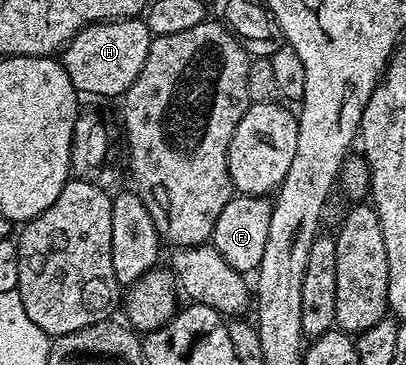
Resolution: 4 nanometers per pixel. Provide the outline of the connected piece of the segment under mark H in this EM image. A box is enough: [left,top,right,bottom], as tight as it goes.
[61,17,153,99]

